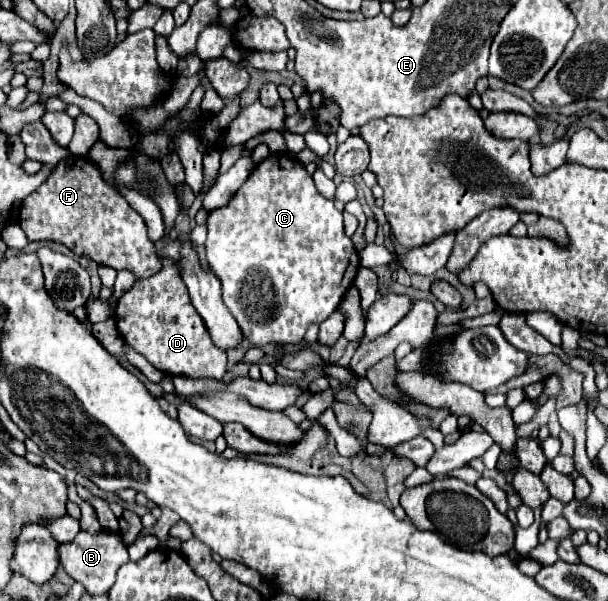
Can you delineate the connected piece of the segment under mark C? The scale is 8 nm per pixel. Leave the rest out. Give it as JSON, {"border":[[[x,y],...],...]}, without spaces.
{"border":[[[270,156],[266,158],[262,164],[258,164],[254,168],[254,172],[248,176],[248,180],[240,186],[240,190],[232,196],[232,200],[218,208],[212,210],[208,216],[208,238],[206,238],[206,256],[208,256],[208,264],[210,268],[216,272],[216,276],[220,276],[222,280],[222,296],[224,296],[224,304],[228,304],[232,316],[236,318],[236,322],[242,328],[244,338],[248,338],[254,346],[266,346],[266,344],[300,344],[308,326],[310,324],[322,324],[342,302],[346,290],[352,286],[358,266],[360,266],[360,256],[352,244],[352,240],[344,234],[344,224],[342,224],[342,212],[338,212],[334,208],[334,202],[326,200],[314,186],[314,180],[310,174],[306,174],[302,164],[284,164],[282,156]]]}

